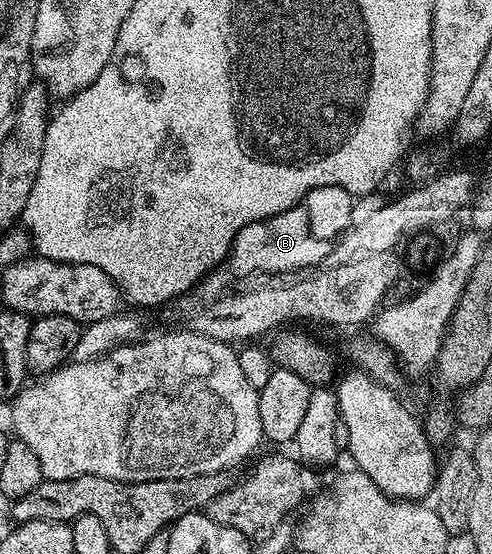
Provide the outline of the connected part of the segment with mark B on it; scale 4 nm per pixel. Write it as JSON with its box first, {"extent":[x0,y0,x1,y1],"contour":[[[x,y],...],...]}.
{"extent":[193,205,333,304],"contour":[[[303,205],[292,207],[270,218],[244,226],[236,234],[222,266],[214,267],[193,289],[202,304],[217,302],[230,287],[233,277],[241,279],[255,273],[287,273],[306,270],[326,262],[333,251],[332,240],[315,237],[309,227],[309,216]]]}

